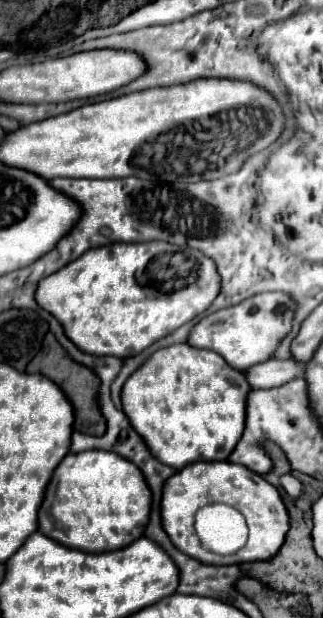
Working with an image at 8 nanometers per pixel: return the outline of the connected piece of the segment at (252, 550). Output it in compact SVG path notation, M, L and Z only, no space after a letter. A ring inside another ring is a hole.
M200 460L200 462L188 464L186 468L178 470L174 476L170 476L170 480L166 480L160 506L162 506L162 528L168 534L170 542L180 552L186 552L186 556L202 564L218 566L218 564L242 564L242 562L268 560L280 550L284 536L290 528L288 512L282 504L278 490L272 484L268 484L260 474L254 474L248 468L240 464L232 464L232 462L202 462ZM216 502L222 502L222 504L228 504L240 510L250 528L248 544L228 558L212 558L212 552L208 552L196 540L196 530L194 530L196 512Z

